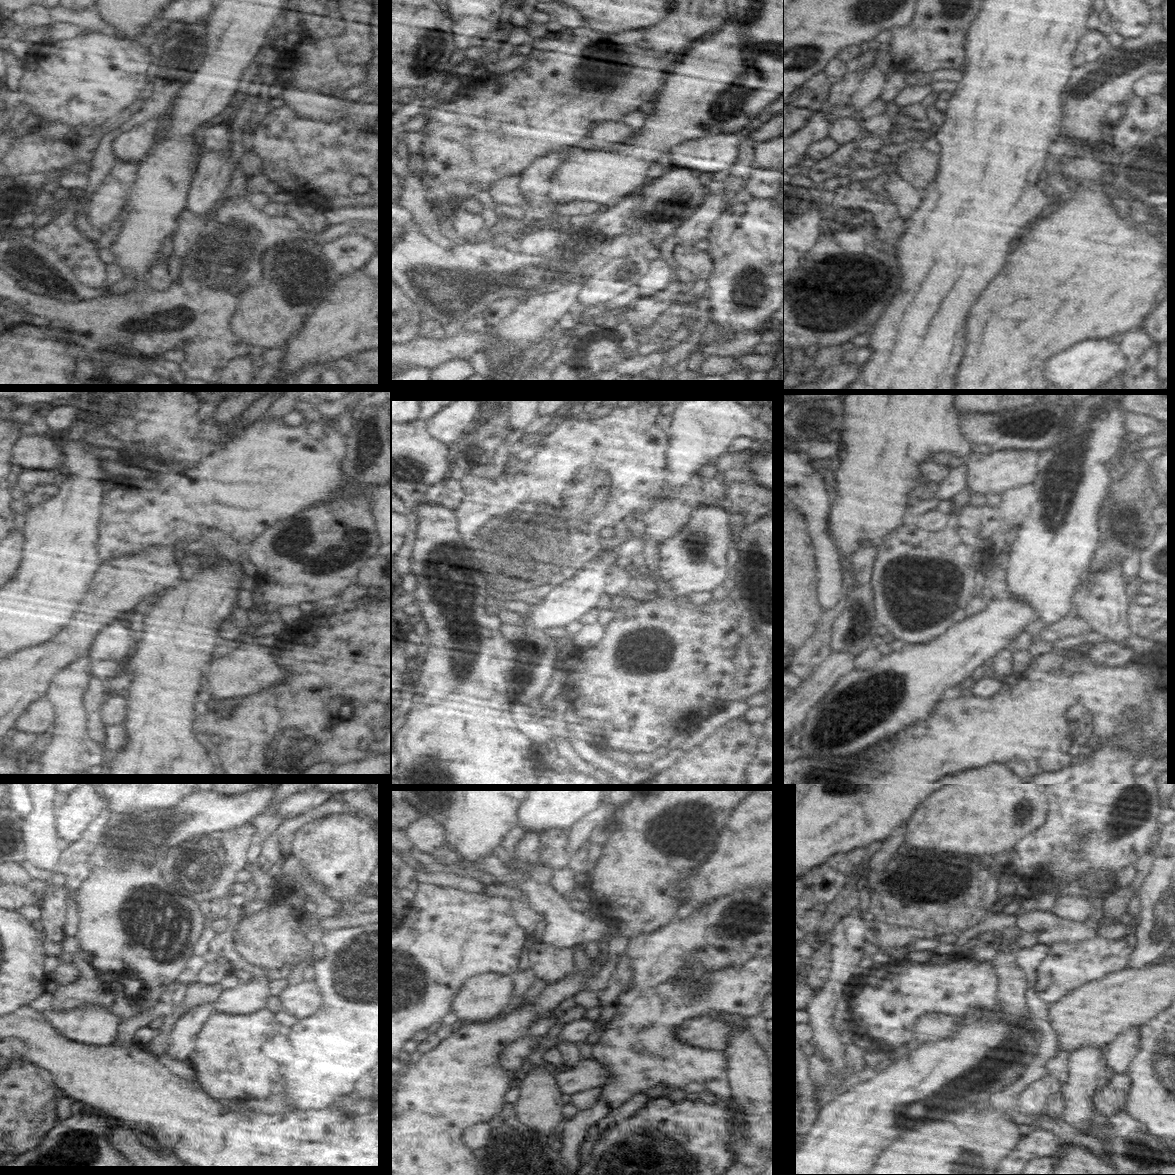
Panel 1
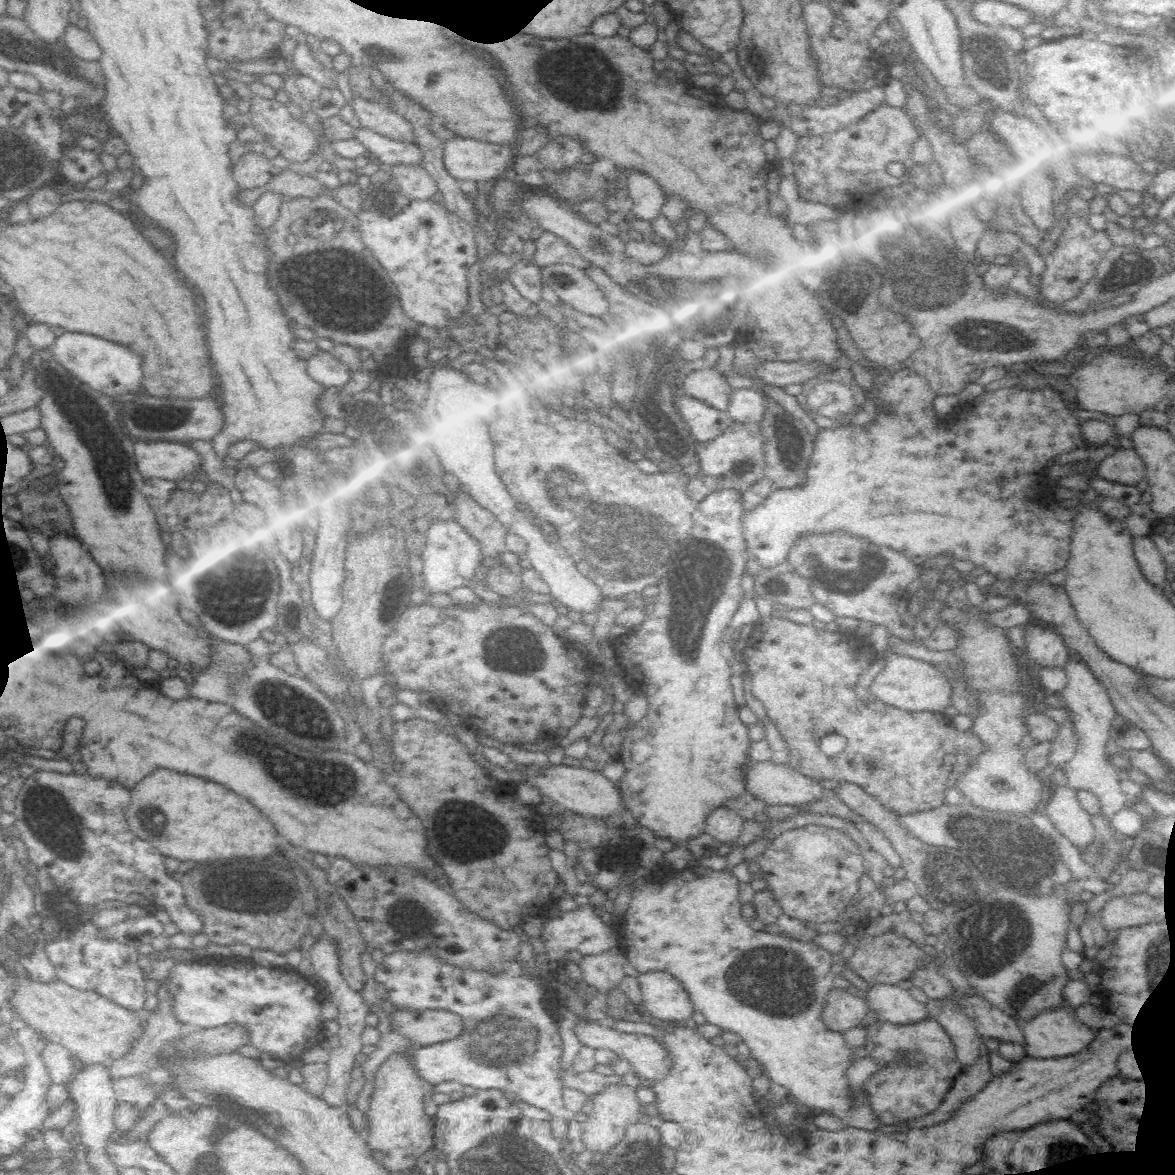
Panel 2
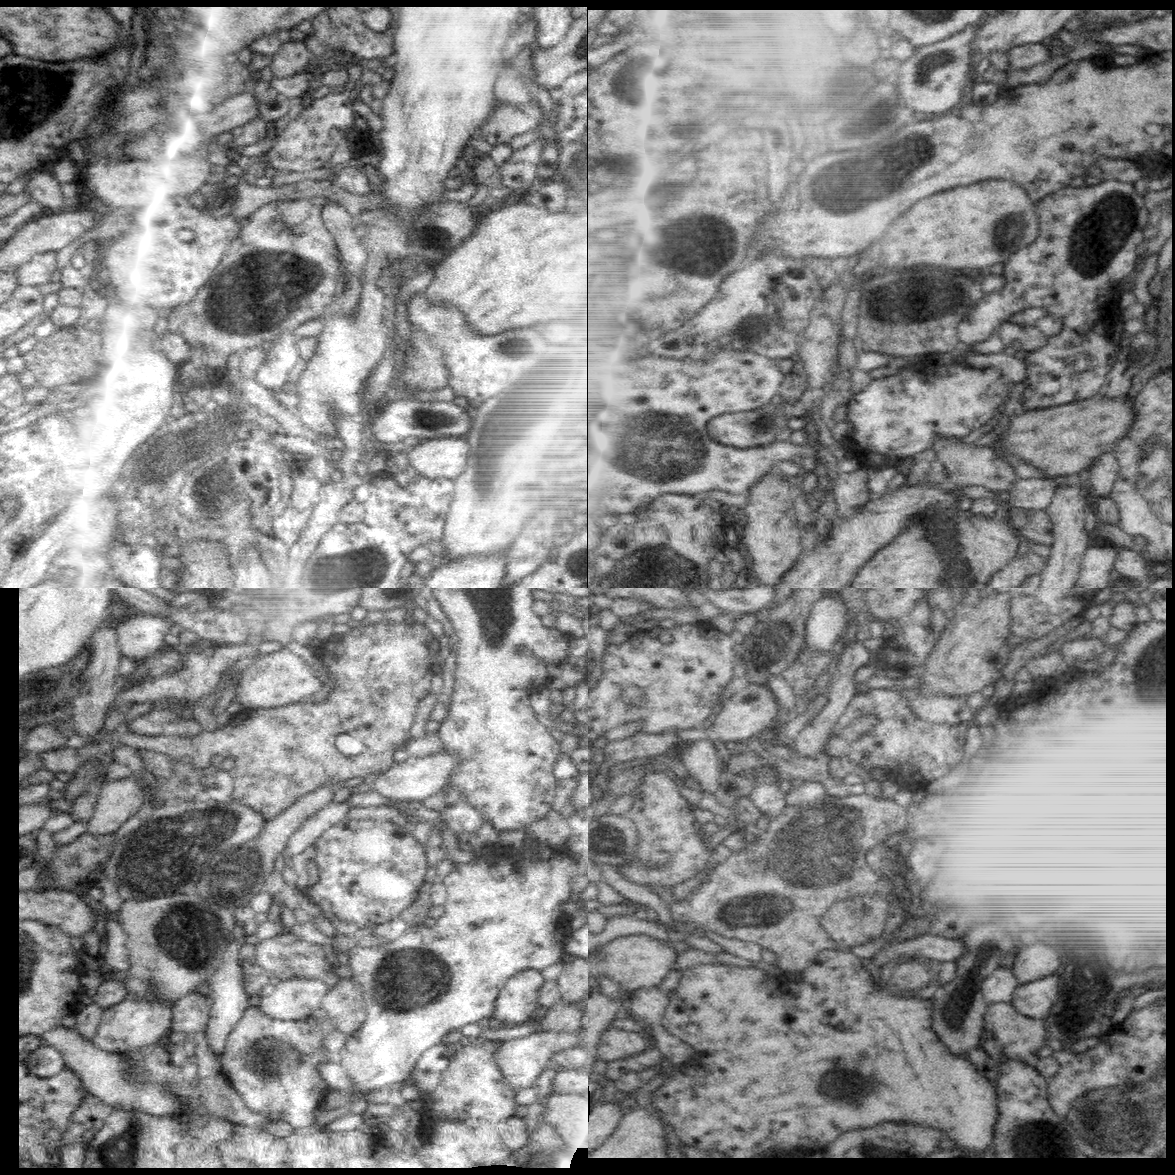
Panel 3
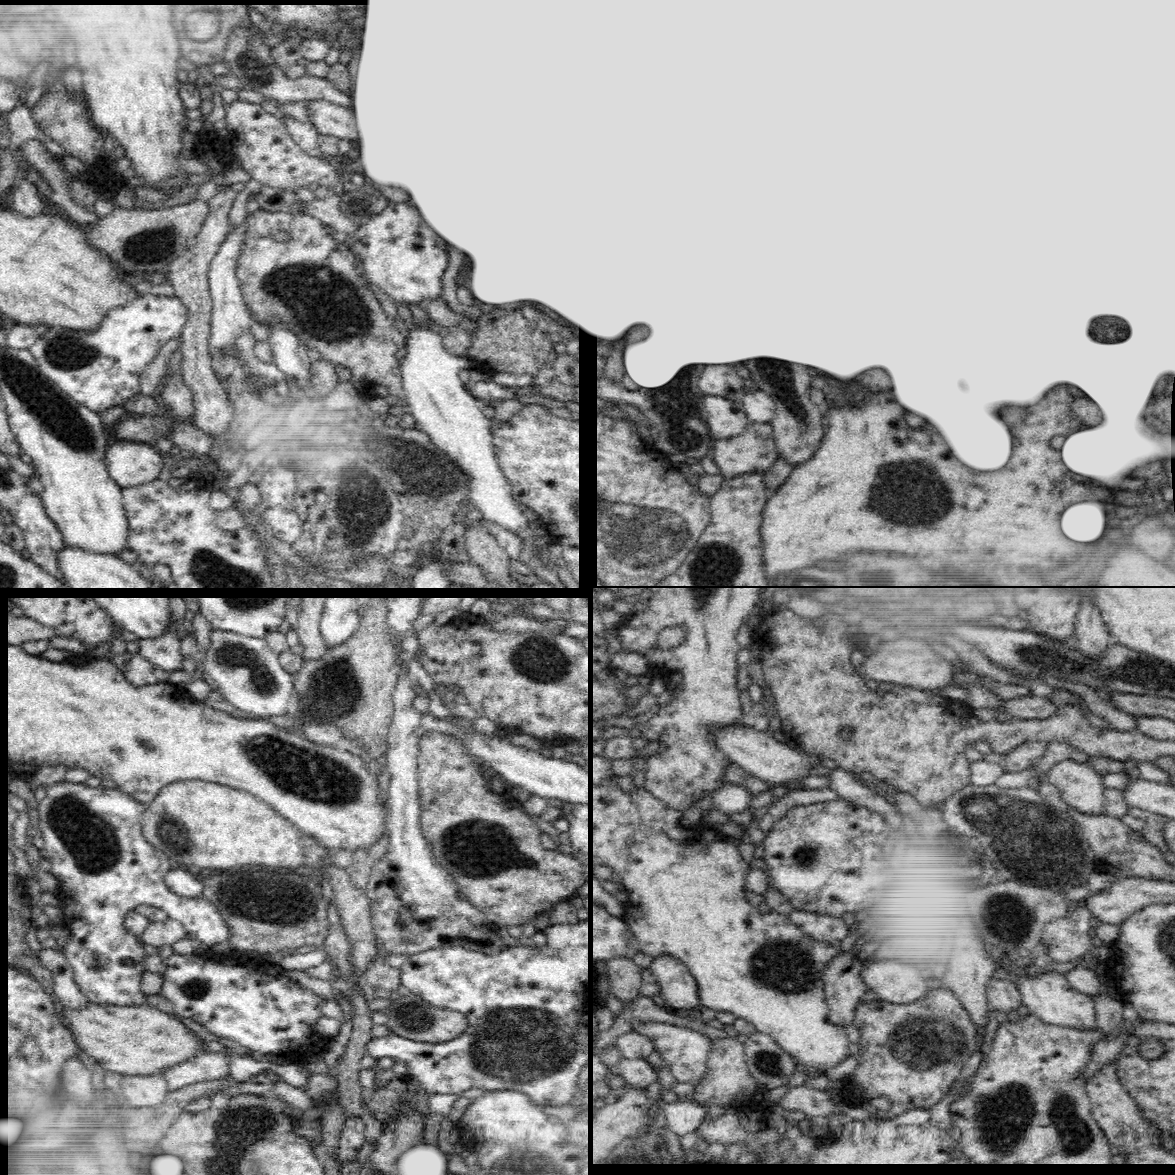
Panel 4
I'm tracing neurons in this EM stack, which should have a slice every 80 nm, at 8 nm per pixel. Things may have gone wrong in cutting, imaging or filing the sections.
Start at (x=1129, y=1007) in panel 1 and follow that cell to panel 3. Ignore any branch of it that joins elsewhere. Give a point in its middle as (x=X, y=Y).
(x=1060, y=441)

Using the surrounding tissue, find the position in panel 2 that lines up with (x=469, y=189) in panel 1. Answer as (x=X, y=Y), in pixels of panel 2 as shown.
(x=714, y=196)

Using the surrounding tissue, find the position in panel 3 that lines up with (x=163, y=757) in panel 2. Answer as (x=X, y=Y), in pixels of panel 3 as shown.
(x=999, y=164)

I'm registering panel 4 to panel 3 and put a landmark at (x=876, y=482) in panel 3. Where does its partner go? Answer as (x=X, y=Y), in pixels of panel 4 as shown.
(x=304, y=1080)

